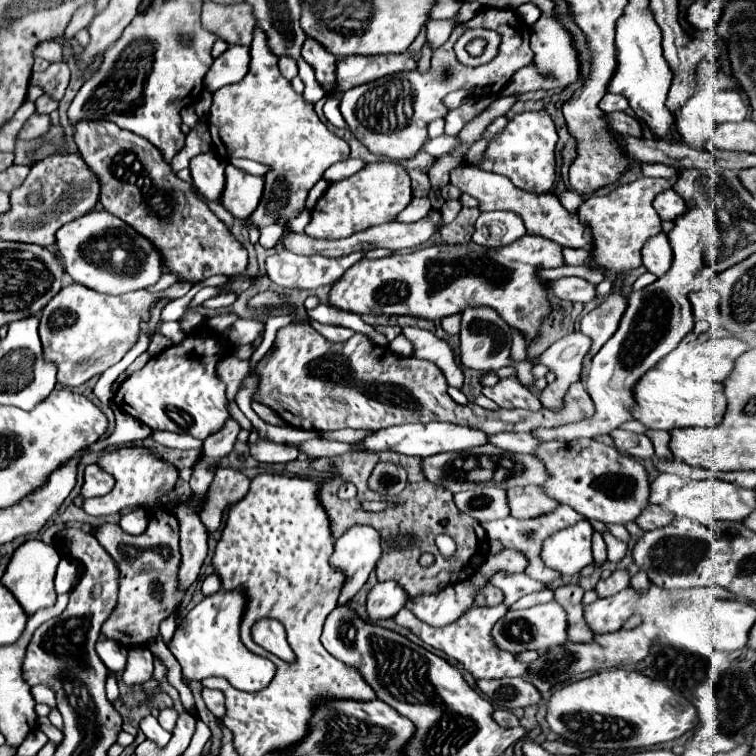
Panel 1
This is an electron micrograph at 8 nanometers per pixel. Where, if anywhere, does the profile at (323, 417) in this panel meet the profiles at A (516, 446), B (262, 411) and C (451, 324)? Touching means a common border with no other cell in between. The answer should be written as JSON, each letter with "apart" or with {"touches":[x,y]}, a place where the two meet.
{"A":{"touches":[508,431]},"B":{"touches":[271,410]},"C":"apart"}

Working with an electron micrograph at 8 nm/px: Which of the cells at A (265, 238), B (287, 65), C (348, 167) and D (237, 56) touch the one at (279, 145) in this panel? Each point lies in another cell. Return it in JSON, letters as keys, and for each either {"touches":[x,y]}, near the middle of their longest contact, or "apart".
{"A":{"touches":[272,223]},"B":{"touches":[281,72]},"C":{"touches":[333,164]},"D":{"touches":[242,77]}}

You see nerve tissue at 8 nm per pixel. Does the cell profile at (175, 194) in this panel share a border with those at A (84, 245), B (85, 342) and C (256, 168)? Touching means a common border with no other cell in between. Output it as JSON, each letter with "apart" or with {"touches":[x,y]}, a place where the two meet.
{"A":{"touches":[140,234]},"B":{"touches":[187,280]},"C":"apart"}

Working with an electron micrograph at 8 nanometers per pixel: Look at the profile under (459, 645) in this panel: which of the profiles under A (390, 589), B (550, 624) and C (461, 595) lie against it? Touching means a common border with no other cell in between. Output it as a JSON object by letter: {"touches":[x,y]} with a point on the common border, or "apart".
{"A":{"touches":[398,611]},"B":{"touches":[494,641]},"C":{"touches":[431,624]}}

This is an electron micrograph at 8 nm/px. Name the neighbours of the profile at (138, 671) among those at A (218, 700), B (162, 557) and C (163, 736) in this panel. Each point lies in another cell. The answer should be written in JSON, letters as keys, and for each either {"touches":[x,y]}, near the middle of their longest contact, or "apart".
{"A":"apart","B":{"touches":[137,644]},"C":"apart"}

